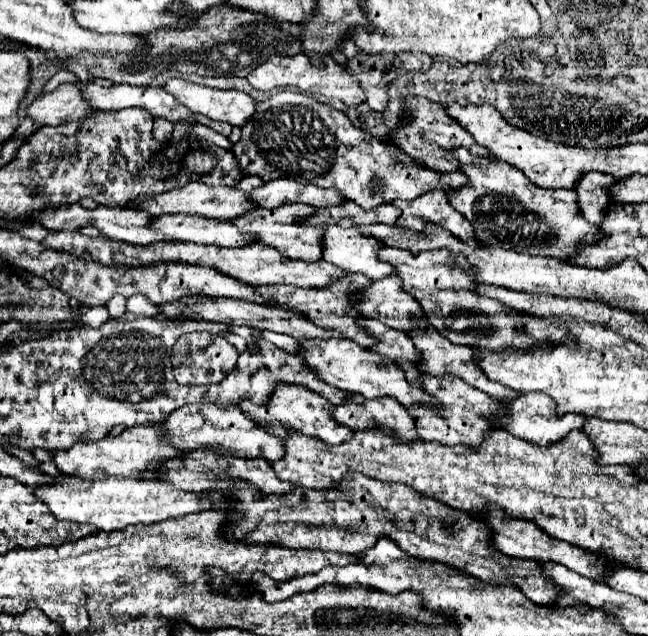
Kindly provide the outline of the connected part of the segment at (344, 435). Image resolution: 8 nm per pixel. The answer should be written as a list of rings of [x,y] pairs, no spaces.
[[[278,381],[266,403],[258,405],[258,403],[252,403],[250,399],[242,399],[238,403],[238,407],[246,417],[254,419],[258,425],[264,425],[264,429],[272,429],[272,435],[276,435],[280,439],[284,439],[284,427],[296,427],[296,431],[324,439],[324,443],[332,443],[332,445],[342,443],[344,439],[348,439],[348,435],[352,435],[352,431],[348,431],[348,427],[344,427],[344,425],[336,423],[336,419],[332,419],[332,415],[330,415],[332,405],[328,401],[324,401],[324,397],[316,395],[314,391],[310,391],[302,385],[294,385],[294,383]]]

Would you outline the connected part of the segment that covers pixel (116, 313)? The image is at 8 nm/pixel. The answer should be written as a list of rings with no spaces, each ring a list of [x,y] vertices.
[[[114,295],[106,303],[106,309],[108,309],[110,317],[124,317],[124,313],[126,313],[126,299],[122,295]]]

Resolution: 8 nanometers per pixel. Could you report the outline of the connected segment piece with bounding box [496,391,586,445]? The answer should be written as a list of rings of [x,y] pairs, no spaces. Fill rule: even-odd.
[[[532,391],[532,393],[520,393],[516,399],[510,399],[510,401],[502,401],[502,413],[496,413],[496,419],[498,419],[498,427],[508,433],[536,445],[548,445],[548,443],[556,443],[560,435],[568,435],[568,431],[572,429],[582,429],[586,417],[576,413],[556,417],[554,401],[546,393]]]

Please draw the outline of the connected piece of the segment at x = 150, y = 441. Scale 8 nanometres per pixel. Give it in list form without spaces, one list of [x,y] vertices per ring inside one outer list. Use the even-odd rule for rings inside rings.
[[[144,425],[144,427],[128,427],[120,435],[104,435],[98,441],[80,441],[74,443],[68,451],[52,451],[52,461],[56,467],[64,473],[84,475],[84,479],[92,477],[104,477],[104,475],[122,475],[122,477],[146,477],[150,479],[152,473],[160,467],[164,459],[178,457],[180,451],[174,447],[168,447],[166,443],[160,443],[156,439],[156,427]]]

